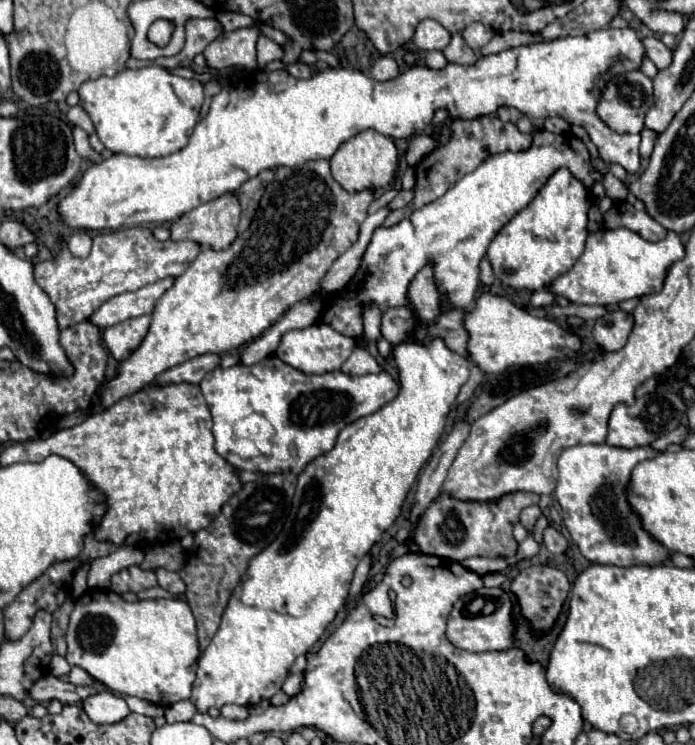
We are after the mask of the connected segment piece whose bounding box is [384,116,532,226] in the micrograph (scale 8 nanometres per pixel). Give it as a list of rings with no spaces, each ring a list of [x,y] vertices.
[[[480,116],[476,118],[476,122],[468,122],[466,120],[452,120],[450,122],[450,130],[452,130],[452,138],[446,142],[446,144],[438,144],[428,156],[424,156],[420,160],[420,164],[414,166],[414,172],[416,172],[416,186],[414,186],[414,198],[408,206],[400,208],[400,210],[392,210],[384,222],[384,226],[394,226],[398,224],[400,220],[408,218],[414,210],[434,202],[436,198],[440,198],[450,186],[454,186],[466,172],[472,172],[472,170],[466,170],[466,168],[476,168],[480,164],[480,160],[486,156],[494,156],[494,154],[500,154],[500,152],[520,152],[520,150],[528,150],[532,146],[532,136],[530,134],[522,134],[516,124],[512,122],[502,122],[498,120],[498,116]]]

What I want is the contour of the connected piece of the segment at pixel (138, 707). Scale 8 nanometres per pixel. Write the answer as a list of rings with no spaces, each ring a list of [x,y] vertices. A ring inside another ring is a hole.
[[[122,696],[122,698],[128,702],[128,708],[130,708],[132,712],[144,714],[144,716],[148,716],[148,718],[158,718],[158,716],[164,714],[164,708],[158,706],[158,704],[152,704],[152,702],[134,698],[134,696]]]

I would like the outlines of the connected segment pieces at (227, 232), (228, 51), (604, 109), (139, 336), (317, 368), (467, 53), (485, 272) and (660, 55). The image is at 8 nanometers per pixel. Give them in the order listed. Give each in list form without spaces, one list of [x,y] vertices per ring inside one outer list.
[[[228,192],[180,216],[170,228],[170,238],[194,240],[214,250],[224,250],[236,238],[238,218],[240,202],[236,200],[236,194]]]
[[[240,28],[240,30],[224,32],[204,50],[208,68],[212,70],[224,70],[230,66],[240,66],[246,70],[258,68],[256,64],[258,36],[260,36],[258,28]]]
[[[640,70],[612,78],[598,104],[598,116],[618,134],[638,134],[652,106],[652,80]]]
[[[138,316],[138,318],[124,320],[120,324],[108,326],[102,332],[102,340],[104,340],[106,348],[110,350],[110,354],[118,362],[122,362],[142,344],[144,336],[148,334],[150,322],[152,322],[150,316]]]
[[[318,322],[308,328],[302,328],[302,330],[286,332],[280,340],[280,346],[276,348],[276,356],[304,374],[324,374],[324,372],[340,370],[340,366],[352,354],[354,348],[356,348],[356,344],[352,338],[346,338],[346,336],[338,334],[336,330],[332,330],[328,324]]]
[[[454,34],[450,44],[444,48],[444,56],[448,58],[448,62],[452,64],[460,64],[460,66],[468,66],[468,64],[476,64],[478,56],[472,48],[468,48],[468,44],[464,42],[464,38],[460,34]]]
[[[483,258],[480,263],[480,281],[487,286],[494,282],[494,273],[487,258]]]
[[[646,36],[646,38],[642,38],[642,42],[646,46],[648,58],[658,66],[658,70],[664,70],[664,68],[668,68],[668,64],[672,64],[672,50],[666,48],[660,38]]]

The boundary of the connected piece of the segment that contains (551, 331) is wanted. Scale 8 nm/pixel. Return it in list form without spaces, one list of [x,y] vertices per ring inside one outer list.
[[[484,292],[472,310],[464,314],[464,328],[468,332],[468,358],[484,374],[500,374],[508,366],[544,364],[550,358],[574,356],[580,350],[580,338],[560,328],[548,318],[536,318],[524,308],[512,304],[504,296]]]

